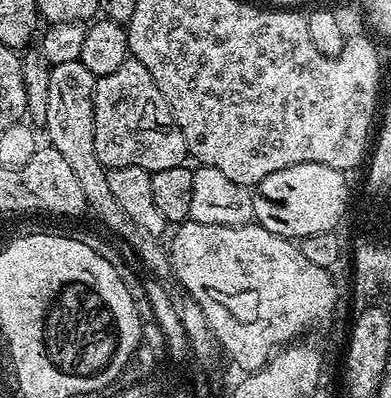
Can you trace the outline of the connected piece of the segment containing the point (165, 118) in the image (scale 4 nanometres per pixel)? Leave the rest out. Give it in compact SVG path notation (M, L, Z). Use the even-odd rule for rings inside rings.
M129 57L114 73L97 78L94 93L94 153L98 153L98 161L106 168L137 167L153 172L158 169L174 169L181 166L189 158L188 146L182 137L182 129L174 121L170 113L170 105L166 105L166 97L162 97L162 89L154 85L154 77L150 77L150 69L138 60Z

